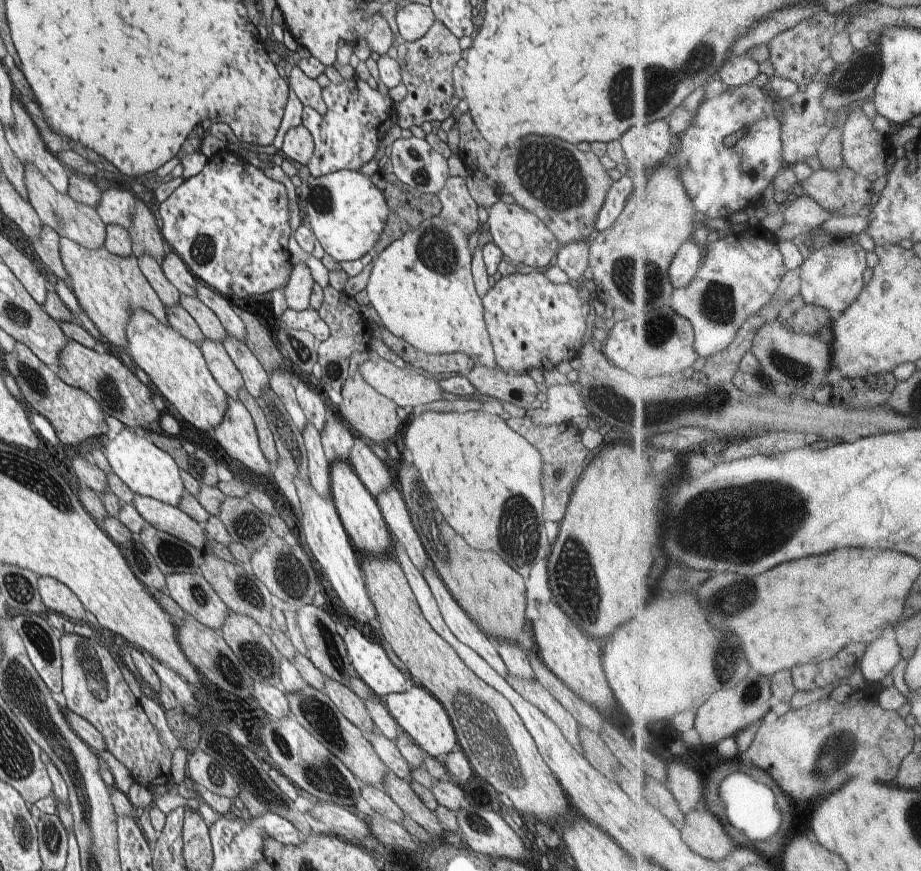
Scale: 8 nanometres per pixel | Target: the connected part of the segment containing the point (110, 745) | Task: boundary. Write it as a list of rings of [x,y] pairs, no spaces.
[[[62,634],[60,636],[61,658],[64,660],[64,674],[62,674],[62,692],[66,696],[67,709],[90,722],[104,738],[107,750],[126,766],[134,780],[149,790],[157,786],[167,786],[173,780],[171,774],[171,755],[159,740],[156,728],[150,723],[147,714],[136,696],[131,692],[121,669],[113,660],[110,652],[96,642],[95,638],[80,637],[76,634]]]

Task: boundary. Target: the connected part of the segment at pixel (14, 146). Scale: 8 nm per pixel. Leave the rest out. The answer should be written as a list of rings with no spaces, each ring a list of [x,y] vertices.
[[[18,94],[13,98],[12,112],[13,125],[5,128],[5,136],[14,156],[24,166],[32,162],[32,166],[40,170],[40,174],[54,186],[55,190],[60,194],[67,194],[71,171],[54,154],[51,154],[46,144],[40,140],[38,128],[32,122],[32,118],[26,114]]]

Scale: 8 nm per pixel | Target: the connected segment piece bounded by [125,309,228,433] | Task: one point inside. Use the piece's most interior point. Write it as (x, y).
(175, 365)

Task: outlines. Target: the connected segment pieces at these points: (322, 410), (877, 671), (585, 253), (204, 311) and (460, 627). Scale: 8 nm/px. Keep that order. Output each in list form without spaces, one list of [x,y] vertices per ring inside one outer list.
[[[298,379],[294,381],[295,396],[306,416],[307,423],[311,423],[321,434],[328,420],[329,410],[326,404],[324,404],[320,392],[310,388],[308,384],[304,384],[304,382]]]
[[[882,638],[871,643],[863,661],[865,678],[870,682],[882,682],[902,662],[903,648],[898,639]]]
[[[590,241],[572,242],[557,252],[556,265],[568,275],[570,282],[583,282],[584,272],[589,267]]]
[[[179,294],[179,305],[181,305],[192,318],[205,339],[212,340],[213,342],[223,342],[226,330],[222,327],[218,316],[203,304],[197,297]]]
[[[431,564],[424,568],[422,574],[436,600],[442,619],[450,632],[460,642],[474,650],[502,678],[506,678],[509,671],[496,651],[495,641],[486,636],[484,632],[481,632],[480,628],[470,620],[458,602],[452,598],[452,594],[450,594]]]

